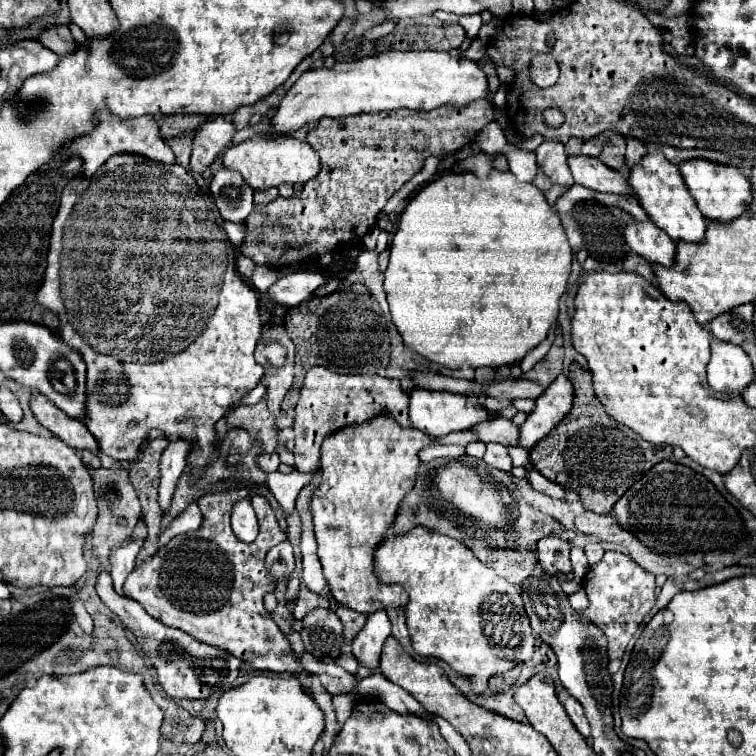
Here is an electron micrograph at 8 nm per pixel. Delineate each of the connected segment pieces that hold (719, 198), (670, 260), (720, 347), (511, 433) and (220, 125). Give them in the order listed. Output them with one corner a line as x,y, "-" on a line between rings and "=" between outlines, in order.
693,159
693,161
681,163
679,169
681,169
681,175
683,175
693,199
697,201
699,211
709,221
717,221
717,223
733,221
735,217
741,217
747,211
747,205
751,205
751,201
753,201
751,181
747,181
745,173
737,167
=
633,221
625,229
625,241
633,253
641,255
653,265
671,267
675,263
675,249
677,243
663,233
663,229
655,227
653,221
=
713,339
707,377
711,389
741,395
743,389
755,381
755,371
749,355
739,345
=
497,417
493,421
485,421
485,423
477,425
473,431
477,437
481,437
483,443
495,441
505,447
513,447
513,445
519,447
519,427
515,427
511,423
511,419
=
215,117
203,123
193,141
193,153
191,153
191,171
195,175
203,175
207,167
213,163
219,151
229,147
231,139
235,135
235,125
227,121
225,117

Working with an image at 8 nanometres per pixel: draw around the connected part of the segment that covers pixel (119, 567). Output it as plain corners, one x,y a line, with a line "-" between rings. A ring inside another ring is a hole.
129,539
125,541
123,545
111,549
109,553
109,561
111,561
111,577
113,577
113,585
115,585
115,591
123,595
123,575
129,575
135,567
135,557
141,549
143,541
139,539

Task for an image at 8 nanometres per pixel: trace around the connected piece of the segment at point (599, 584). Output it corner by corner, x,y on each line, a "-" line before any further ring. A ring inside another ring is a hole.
605,551
603,559
597,565
589,567
583,587
589,597
589,607
583,609
583,617
599,625
599,629
605,633
609,653
625,651
629,639
655,603
655,575
639,567
629,555

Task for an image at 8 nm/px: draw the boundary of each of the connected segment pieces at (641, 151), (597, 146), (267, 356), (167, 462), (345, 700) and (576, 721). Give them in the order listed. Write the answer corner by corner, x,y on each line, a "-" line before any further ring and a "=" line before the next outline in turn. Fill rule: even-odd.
627,139
627,169
633,169
647,155
647,149
637,139
=
613,131
601,133
599,137
593,137
583,143
583,155
597,157
607,167
619,171
625,167
625,137
=
259,341
257,349
255,349
255,359
261,363
261,361
267,361
265,363
265,369
275,369
275,367
281,367
285,363
285,349
281,345
263,345
263,341
=
171,441
161,457
161,485
159,485
159,505
163,515
171,507
175,485
185,469
191,445
187,441
=
341,694
334,696
332,701
336,713
337,722
341,727
350,717
351,711
355,706
355,701
353,697
349,694
=
569,697
565,703
563,703
567,715
571,717
573,725
577,727
577,731
585,737
585,739
591,739
591,731
589,731
589,723
587,723
587,717
583,713
583,707
579,705
579,701
575,701
575,697

